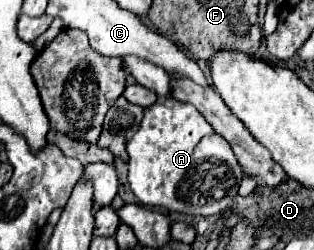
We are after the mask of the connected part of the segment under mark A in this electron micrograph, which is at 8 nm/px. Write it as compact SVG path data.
M164 99L164 103L154 103L146 109L140 129L128 143L128 155L128 181L138 201L186 215L218 215L232 205L234 197L238 195L238 185L244 177L240 163L230 151L230 143L226 143L226 139L222 139L222 135L218 135L210 123L206 123L196 107L176 99Z

